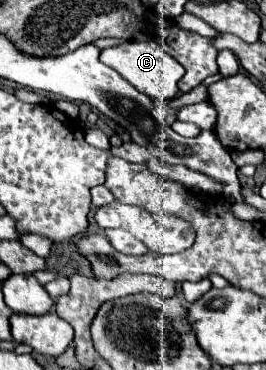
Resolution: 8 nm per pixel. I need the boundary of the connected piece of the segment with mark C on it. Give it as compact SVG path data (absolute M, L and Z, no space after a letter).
M129 41L111 49L103 49L101 61L151 99L173 99L179 91L177 83L183 77L183 67L157 41Z

